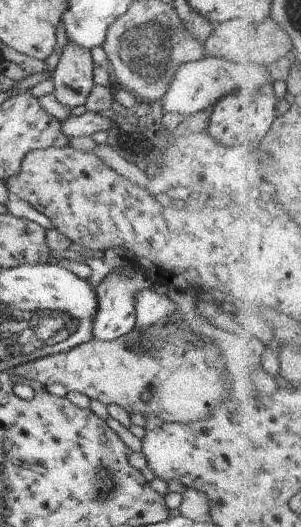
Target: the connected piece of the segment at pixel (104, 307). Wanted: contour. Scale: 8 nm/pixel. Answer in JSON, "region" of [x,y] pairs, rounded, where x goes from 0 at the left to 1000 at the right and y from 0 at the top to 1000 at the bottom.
{"region":[[[455,509],[439,520],[389,520],[365,512],[316,546],[326,575],[312,609],[306,611],[306,641],[372,647],[442,628],[452,607],[445,586],[449,560],[465,550],[502,548],[505,541],[502,531],[482,528]]]}

